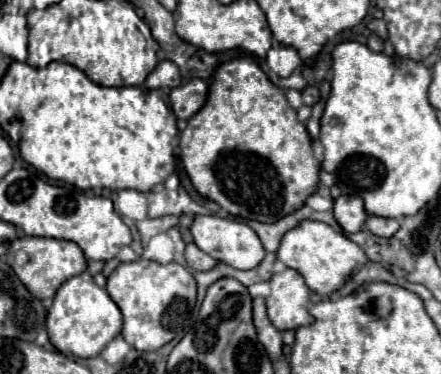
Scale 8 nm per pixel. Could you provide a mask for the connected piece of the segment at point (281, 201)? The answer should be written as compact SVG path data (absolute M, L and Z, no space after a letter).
M249 57L217 69L207 103L189 119L179 149L193 187L243 219L279 221L301 209L319 185L319 163L307 127L297 119L283 91Z

